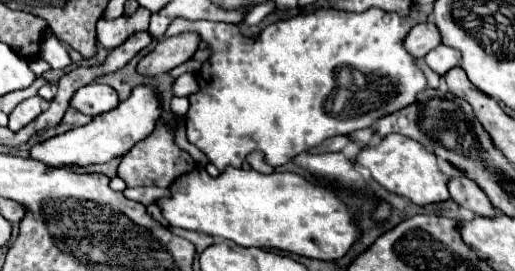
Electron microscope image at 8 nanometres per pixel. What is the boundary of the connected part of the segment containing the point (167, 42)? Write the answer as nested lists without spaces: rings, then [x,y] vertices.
[[[179,35],[179,37],[165,37],[157,43],[157,47],[147,53],[139,65],[137,71],[141,75],[149,75],[155,77],[159,73],[167,73],[173,67],[189,61],[193,57],[193,53],[197,51],[199,45],[199,37],[197,35]]]

